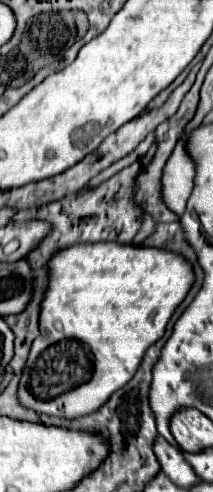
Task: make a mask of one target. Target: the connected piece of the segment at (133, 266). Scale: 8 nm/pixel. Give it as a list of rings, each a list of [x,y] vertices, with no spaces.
[[[88,242],[62,248],[48,260],[48,272],[48,288],[40,304],[40,336],[32,342],[20,376],[18,404],[46,416],[74,420],[96,412],[112,392],[134,376],[144,352],[162,338],[172,312],[186,298],[194,272],[182,256],[168,250],[118,242]]]

